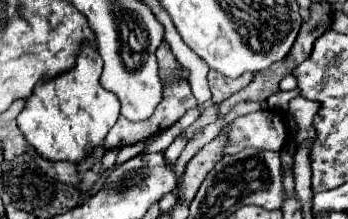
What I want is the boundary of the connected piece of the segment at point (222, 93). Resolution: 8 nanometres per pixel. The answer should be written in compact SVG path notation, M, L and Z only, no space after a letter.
M214 70L208 72L208 84L210 84L210 92L212 92L212 102L214 104L220 104L224 102L226 98L230 98L234 92L242 90L244 86L248 86L252 82L252 76L250 72L246 72L244 76L240 78L226 78Z

